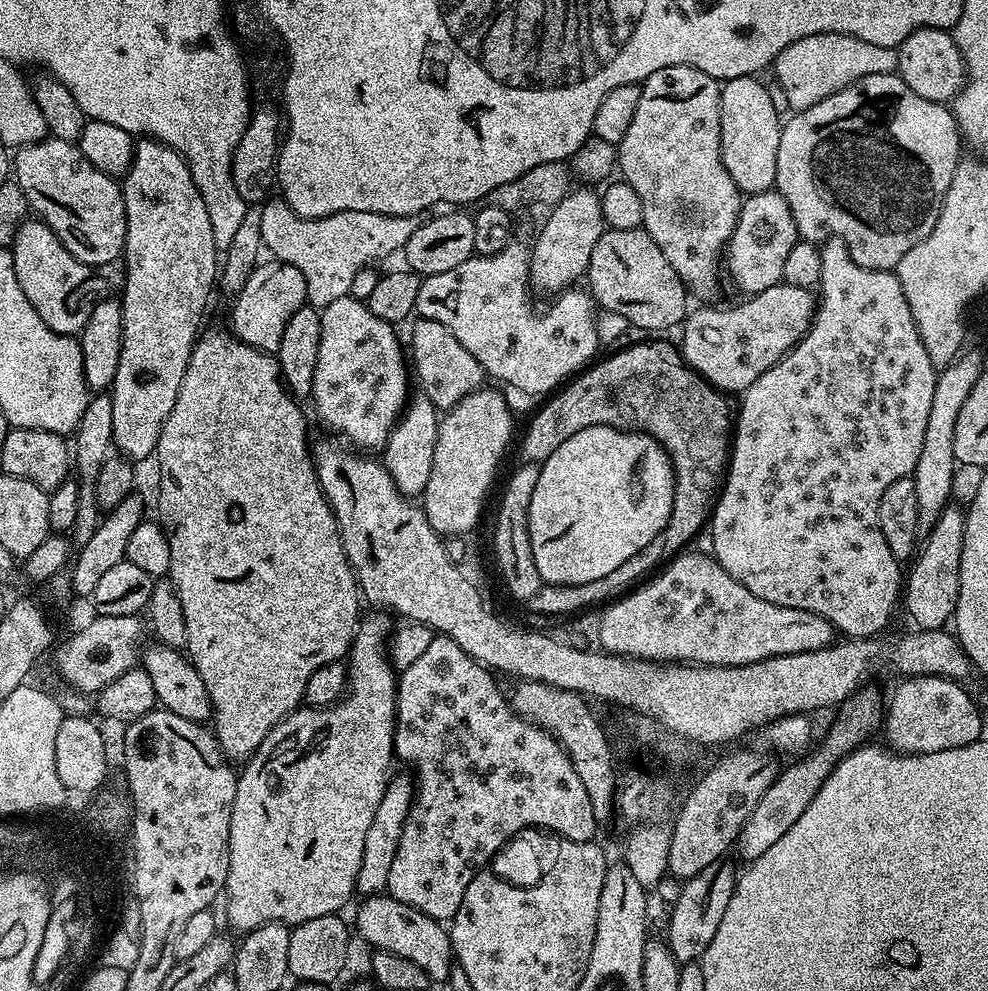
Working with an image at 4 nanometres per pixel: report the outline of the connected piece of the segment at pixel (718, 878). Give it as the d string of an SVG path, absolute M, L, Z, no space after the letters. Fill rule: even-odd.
M717 862L706 866L702 874L694 874L694 878L683 881L676 903L671 905L668 916L668 936L666 943L681 964L694 964L703 956L705 950L714 939L714 933L722 923L722 914L726 914L726 906L730 906L732 891L736 889L737 869L732 869L728 862Z

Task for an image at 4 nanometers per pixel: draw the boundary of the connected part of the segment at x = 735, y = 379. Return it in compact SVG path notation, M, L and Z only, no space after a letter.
M781 282L770 286L770 290L751 293L733 308L689 311L682 325L684 363L721 393L743 394L808 332L817 307L813 289Z

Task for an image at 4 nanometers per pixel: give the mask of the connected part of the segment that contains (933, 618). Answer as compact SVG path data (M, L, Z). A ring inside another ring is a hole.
M963 507L944 508L935 522L933 530L923 537L914 559L912 569L907 569L906 583L902 588L902 604L908 607L908 616L920 630L944 628L955 617L960 585L960 562L962 560L962 538L964 537Z

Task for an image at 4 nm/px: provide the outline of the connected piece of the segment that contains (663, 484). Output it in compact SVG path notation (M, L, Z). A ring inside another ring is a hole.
M586 426L586 430L578 430L571 438L566 438L566 442L562 442L562 446L558 446L558 450L554 450L554 454L550 454L550 458L543 460L539 469L538 482L534 486L534 494L530 498L528 533L530 534L530 546L534 554L534 566L545 585L575 586L604 578L617 568L627 565L628 561L634 558L634 554L638 554L644 546L648 546L650 542L661 536L667 526L671 507L674 504L672 463L664 447L646 432L621 430L610 426Z

